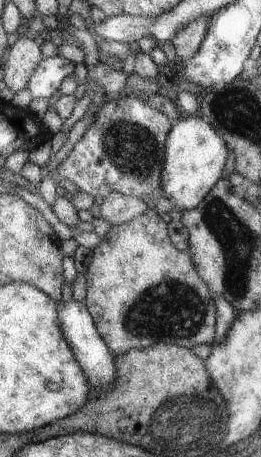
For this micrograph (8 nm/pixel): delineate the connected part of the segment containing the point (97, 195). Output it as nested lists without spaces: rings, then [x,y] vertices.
[[[130,96],[106,102],[94,113],[94,120],[81,138],[73,144],[66,158],[50,171],[54,185],[66,179],[96,201],[108,193],[148,197],[154,202],[160,195],[160,170],[163,169],[164,136],[170,132],[173,120],[162,112],[144,106],[138,97]]]

